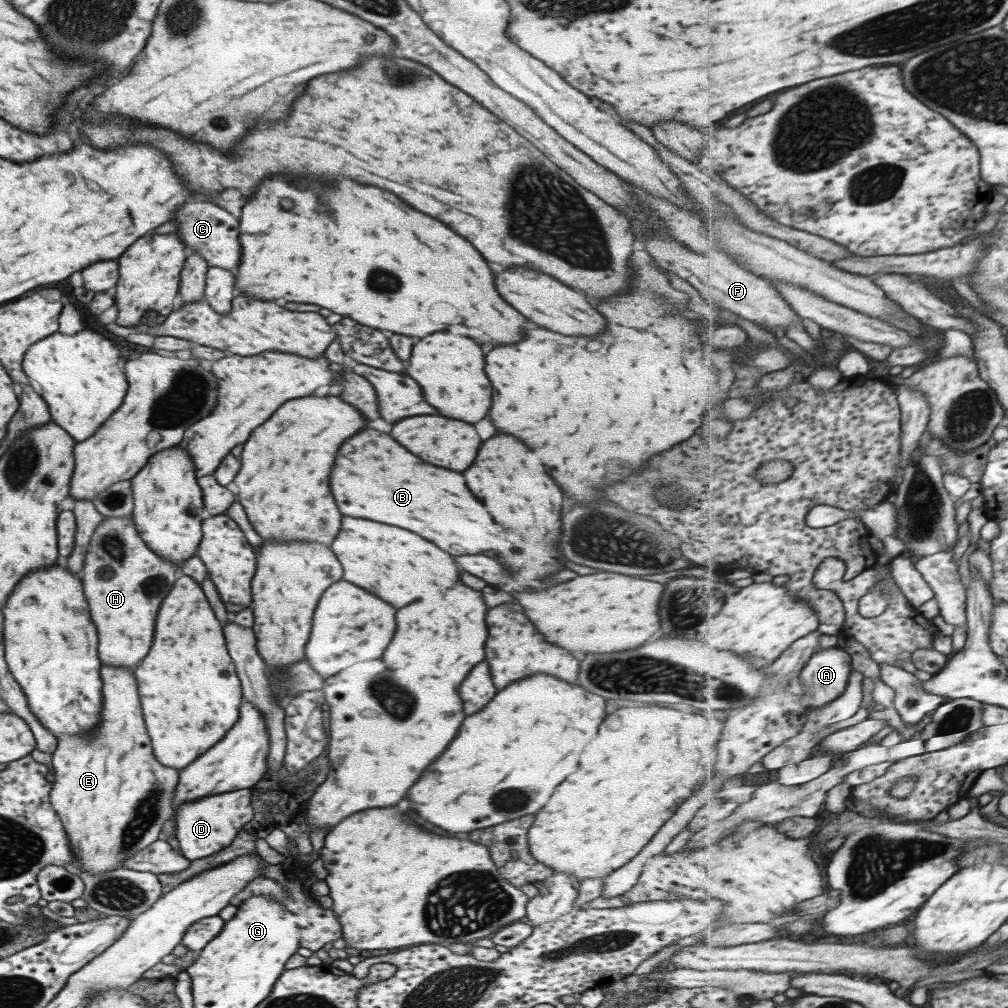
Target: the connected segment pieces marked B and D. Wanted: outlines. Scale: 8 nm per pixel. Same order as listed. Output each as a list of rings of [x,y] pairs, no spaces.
[[[371,428],[359,430],[341,444],[329,474],[329,490],[341,514],[405,528],[451,556],[493,550],[501,538],[501,530],[469,494],[459,472],[421,464],[417,456],[405,454],[405,448],[389,434]]]
[[[251,788],[203,795],[201,798],[181,804],[181,808],[175,810],[174,820],[174,837],[178,841],[181,856],[192,861],[205,858],[228,847],[237,831],[249,824],[252,816]]]

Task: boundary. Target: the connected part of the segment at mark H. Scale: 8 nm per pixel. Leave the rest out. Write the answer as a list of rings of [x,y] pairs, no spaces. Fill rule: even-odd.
[[[108,516],[91,534],[83,561],[83,592],[97,628],[97,654],[109,666],[133,666],[149,650],[153,620],[163,596],[180,575],[178,568],[155,554],[139,538],[132,518]]]

